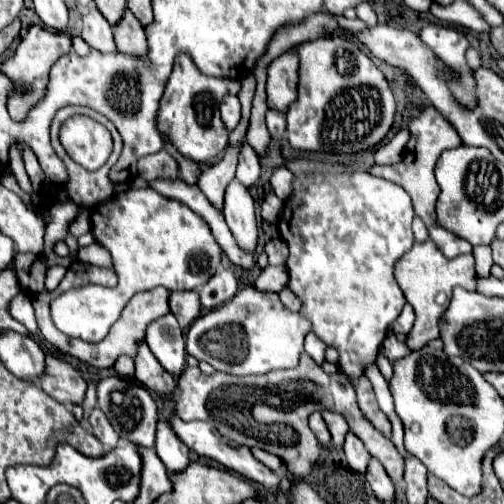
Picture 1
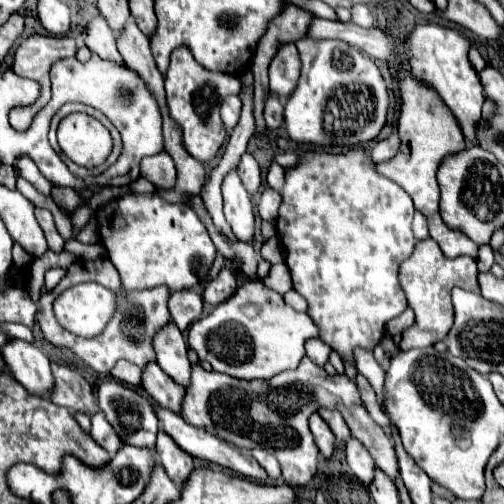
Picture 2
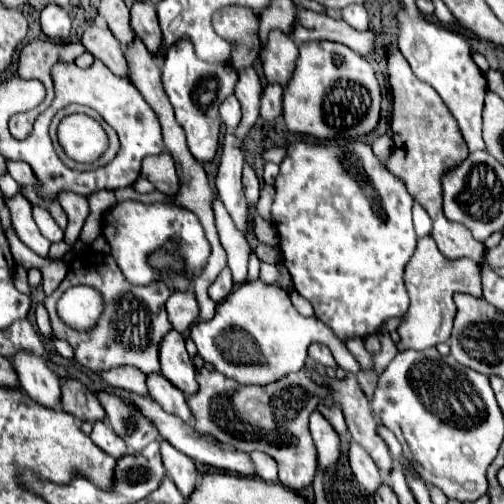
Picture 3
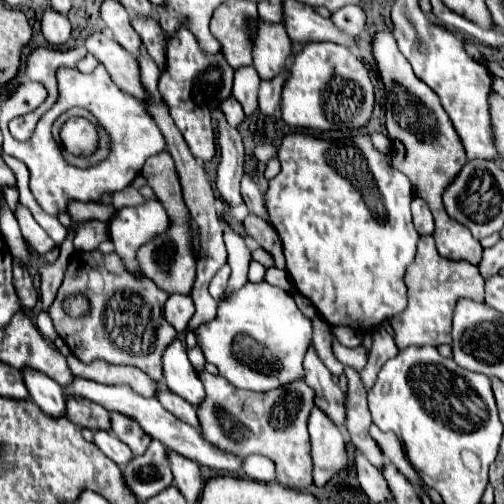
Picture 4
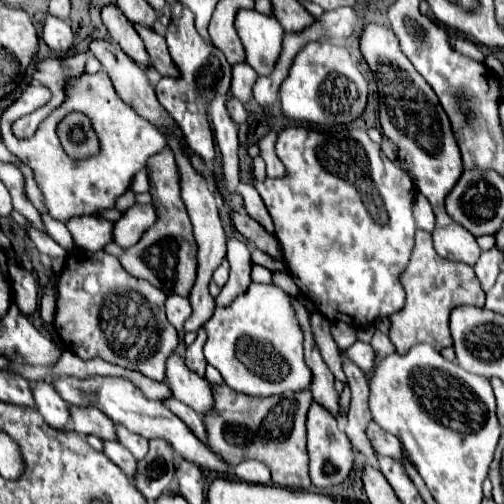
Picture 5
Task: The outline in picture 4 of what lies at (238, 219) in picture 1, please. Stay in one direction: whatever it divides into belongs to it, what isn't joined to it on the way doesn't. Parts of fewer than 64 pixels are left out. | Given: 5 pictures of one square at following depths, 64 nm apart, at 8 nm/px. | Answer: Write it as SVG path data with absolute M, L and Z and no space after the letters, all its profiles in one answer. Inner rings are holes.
M224 118L218 120L218 144L220 144L220 164L216 188L228 208L238 208L242 204L240 178L244 174L244 146L236 128L228 126Z

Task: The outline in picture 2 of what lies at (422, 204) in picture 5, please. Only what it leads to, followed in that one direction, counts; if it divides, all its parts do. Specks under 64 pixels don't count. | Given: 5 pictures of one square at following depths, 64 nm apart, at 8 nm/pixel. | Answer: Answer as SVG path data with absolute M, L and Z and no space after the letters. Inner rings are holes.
M416 212L414 214L414 236L416 240L422 240L422 238L428 238L428 226L426 226L426 218Z

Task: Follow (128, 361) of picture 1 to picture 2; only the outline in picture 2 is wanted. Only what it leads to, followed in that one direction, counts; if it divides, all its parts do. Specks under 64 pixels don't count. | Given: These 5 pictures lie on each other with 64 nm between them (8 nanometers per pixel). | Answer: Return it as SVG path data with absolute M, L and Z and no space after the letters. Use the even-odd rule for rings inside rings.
M120 360L112 372L110 372L114 378L126 382L126 384L132 384L132 386L138 386L140 384L140 366L128 362L128 360Z

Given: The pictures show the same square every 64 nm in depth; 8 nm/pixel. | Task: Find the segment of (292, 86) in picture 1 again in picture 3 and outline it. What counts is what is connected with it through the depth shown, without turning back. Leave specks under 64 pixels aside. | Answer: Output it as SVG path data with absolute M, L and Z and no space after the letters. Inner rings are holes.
M272 32L268 38L268 48L264 48L264 74L270 84L288 86L294 76L298 60L298 46L290 36L280 36Z

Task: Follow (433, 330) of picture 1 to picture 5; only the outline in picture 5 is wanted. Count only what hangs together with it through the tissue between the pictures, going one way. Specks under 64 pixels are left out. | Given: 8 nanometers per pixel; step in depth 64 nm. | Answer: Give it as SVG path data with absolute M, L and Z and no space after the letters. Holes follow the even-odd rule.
M418 230L416 244L412 250L412 260L404 270L400 282L406 290L406 306L390 316L390 340L396 346L398 354L408 352L414 344L428 342L436 350L452 346L452 336L448 328L448 318L452 308L460 304L484 306L484 290L474 276L472 266L462 262L450 262L436 254L432 246L432 234Z

